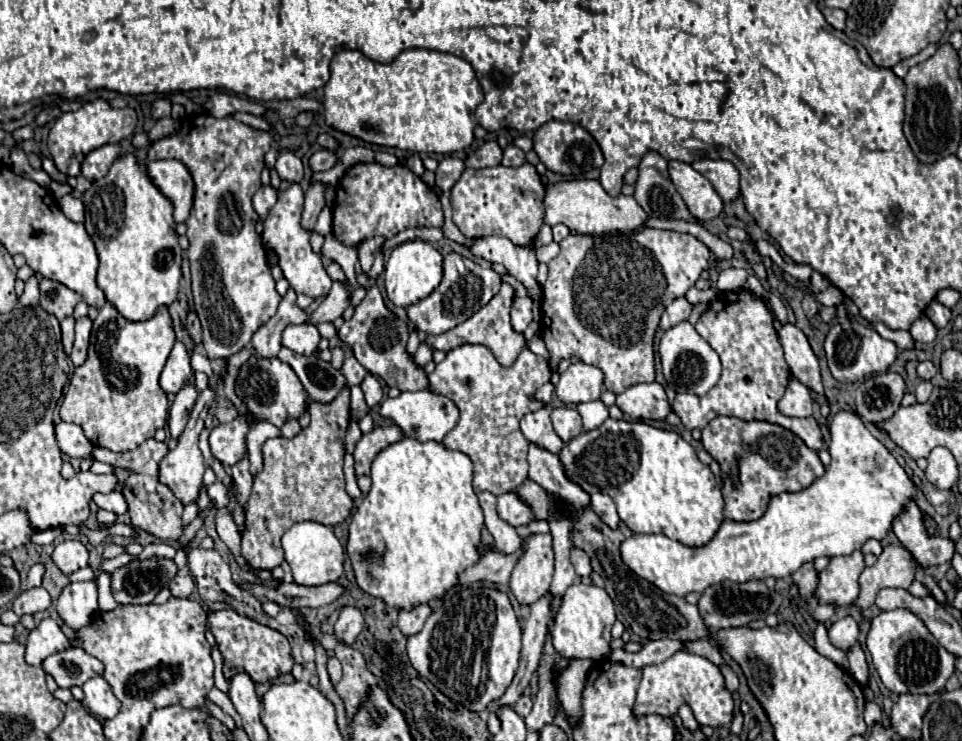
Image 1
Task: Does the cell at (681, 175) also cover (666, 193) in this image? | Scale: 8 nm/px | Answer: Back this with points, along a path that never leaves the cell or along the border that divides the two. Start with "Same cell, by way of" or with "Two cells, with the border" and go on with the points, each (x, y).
Two cells, with the border (668, 161), (668, 172), (672, 179), (672, 184), (676, 187), (678, 194), (680, 194), (697, 222)

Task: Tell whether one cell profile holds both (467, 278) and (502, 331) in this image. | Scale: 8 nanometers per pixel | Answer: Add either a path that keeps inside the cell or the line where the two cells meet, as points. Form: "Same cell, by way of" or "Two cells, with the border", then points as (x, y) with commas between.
Two cells, with the border (439, 335), (452, 330), (458, 324), (463, 324), (472, 314), (486, 306), (499, 292), (500, 284), (503, 281)

